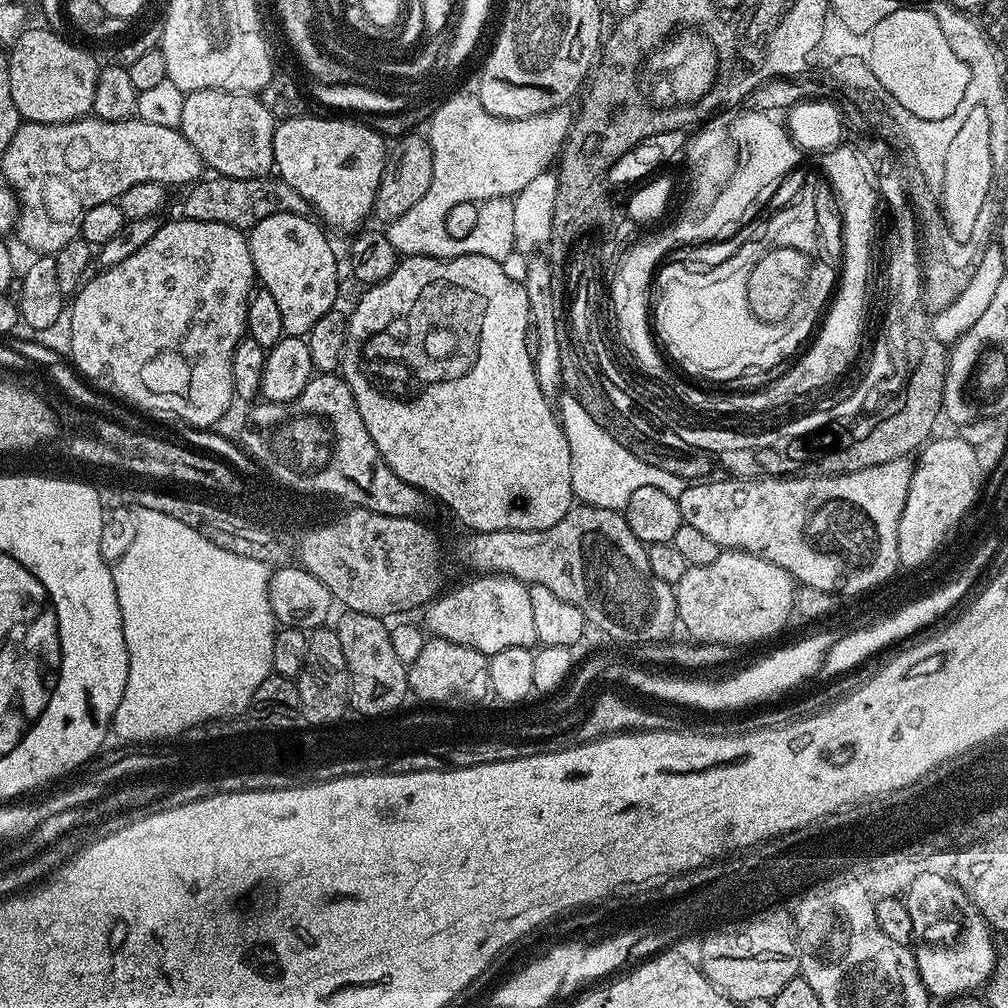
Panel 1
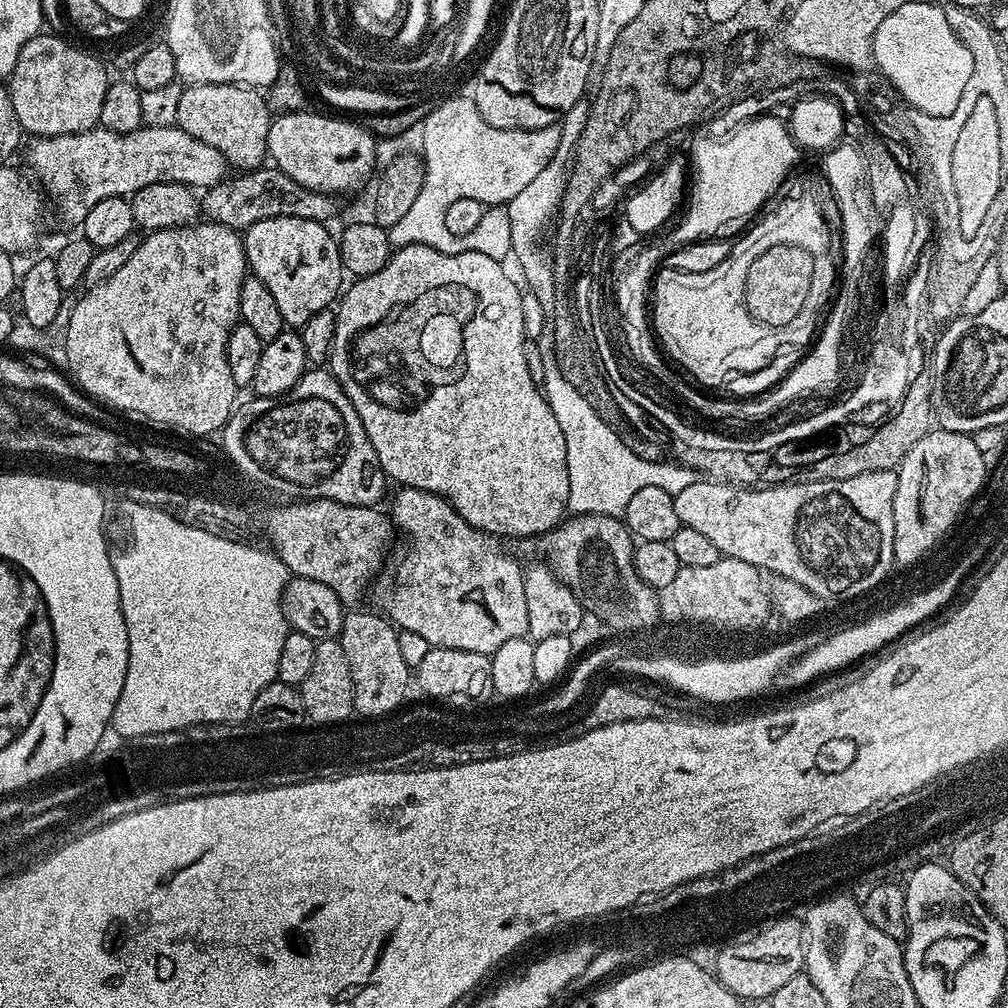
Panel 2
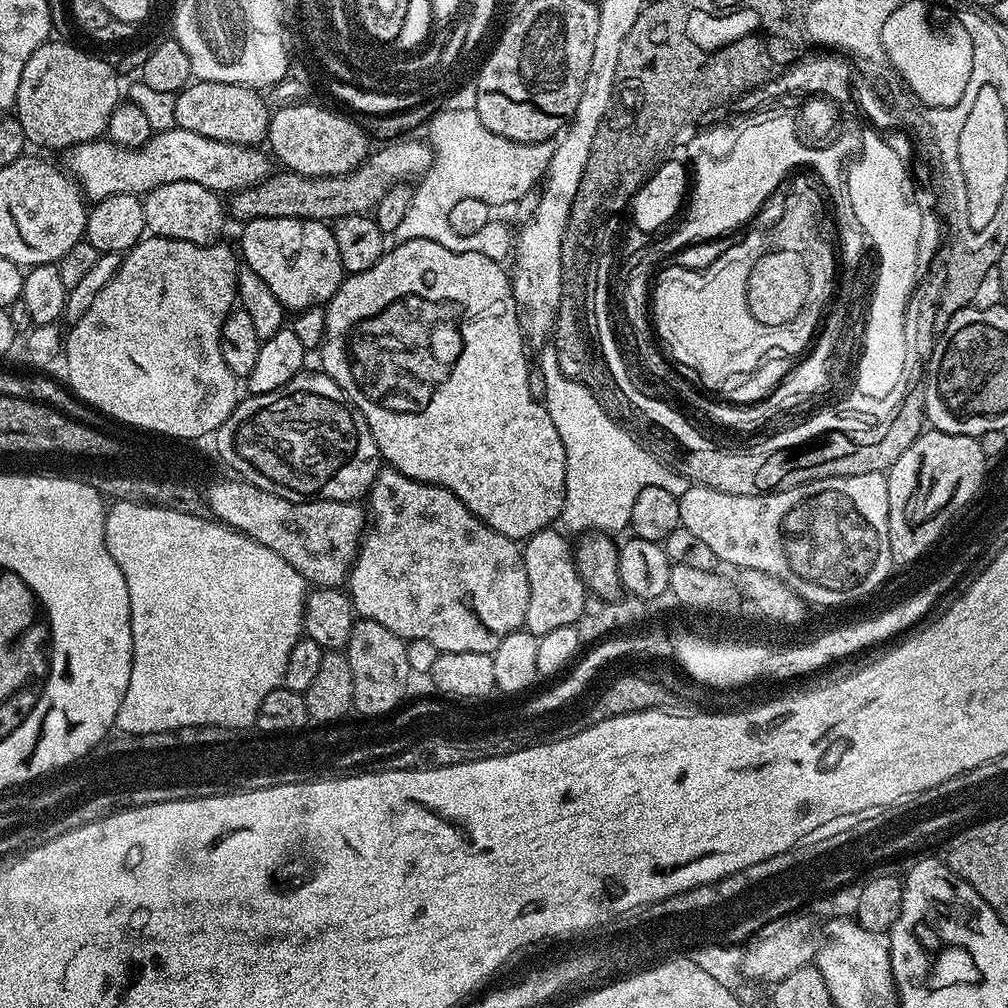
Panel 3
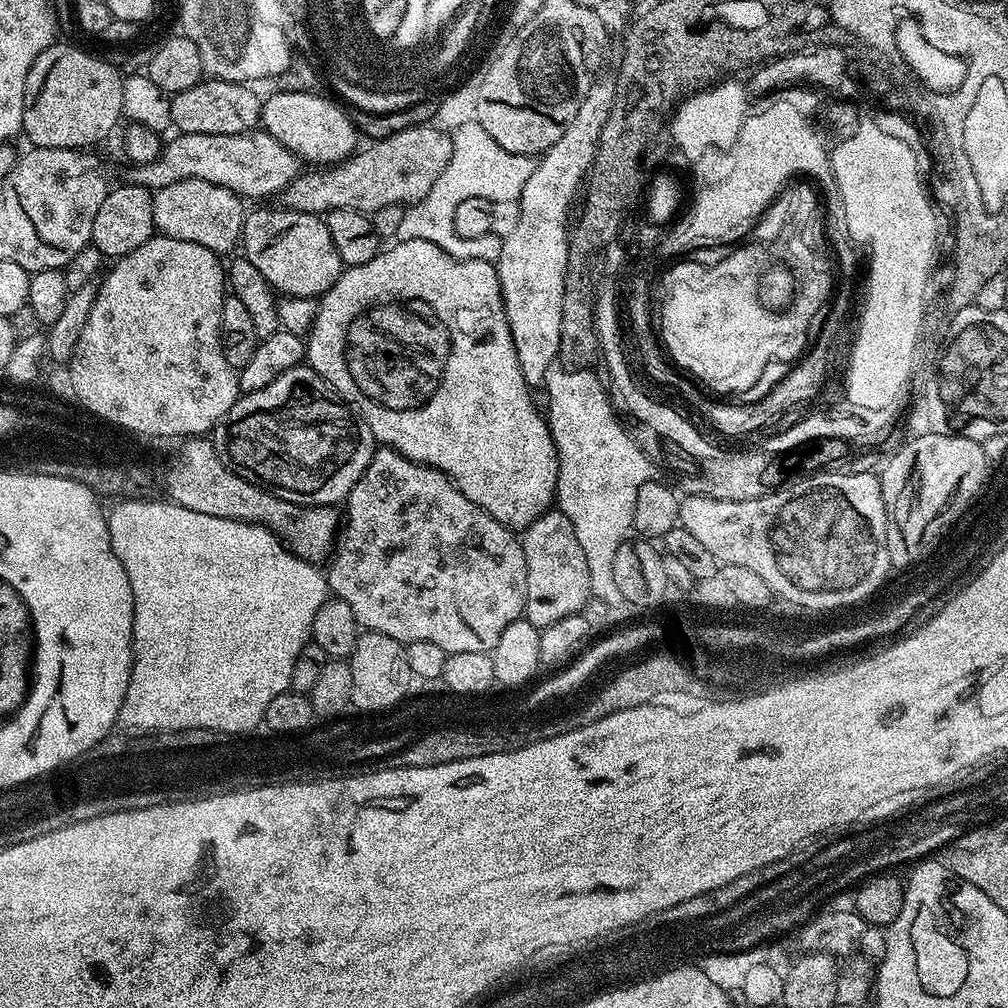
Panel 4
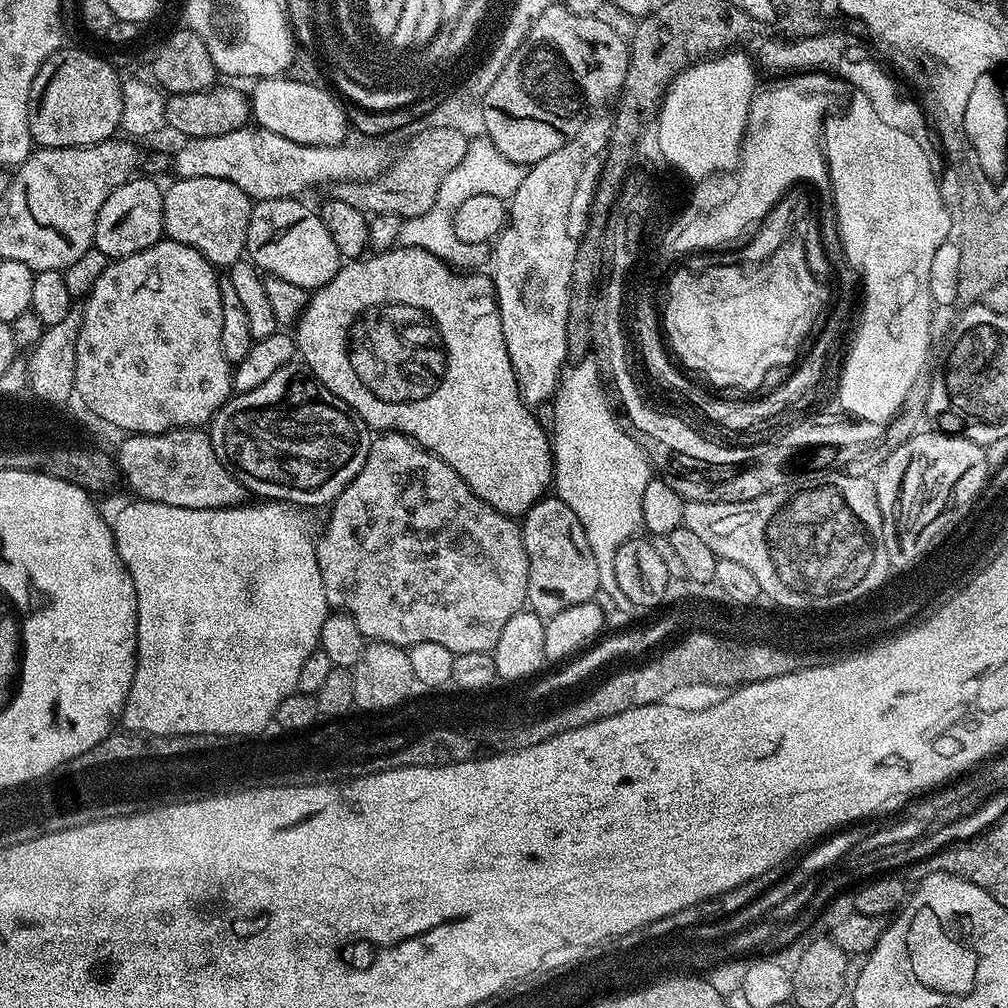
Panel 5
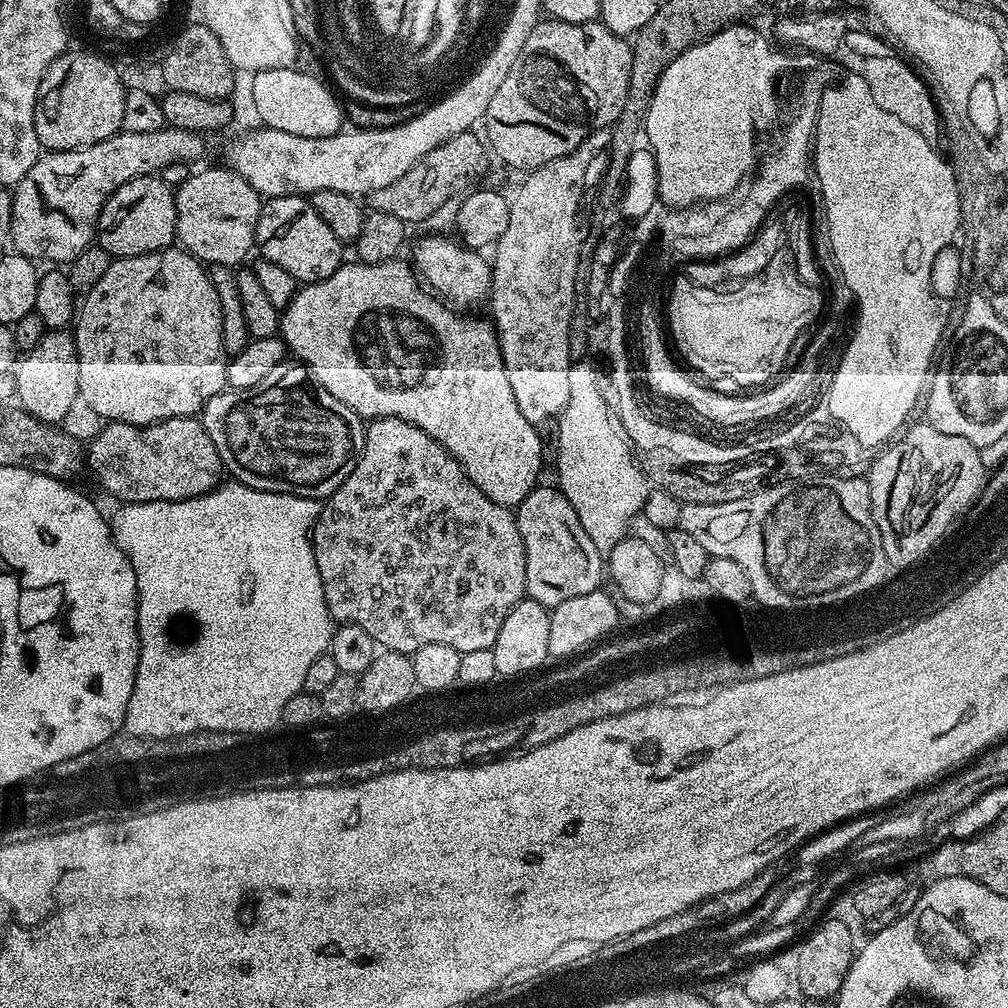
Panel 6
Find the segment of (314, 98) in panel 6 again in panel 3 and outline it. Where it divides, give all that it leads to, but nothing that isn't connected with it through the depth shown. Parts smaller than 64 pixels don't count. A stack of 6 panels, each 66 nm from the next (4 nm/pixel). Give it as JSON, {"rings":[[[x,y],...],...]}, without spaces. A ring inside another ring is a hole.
{"rings":[[[310,103],[285,104],[269,115],[266,144],[271,155],[277,161],[280,159],[287,171],[303,176],[337,176],[354,170],[370,155],[368,136],[351,115],[339,116],[328,108]]]}

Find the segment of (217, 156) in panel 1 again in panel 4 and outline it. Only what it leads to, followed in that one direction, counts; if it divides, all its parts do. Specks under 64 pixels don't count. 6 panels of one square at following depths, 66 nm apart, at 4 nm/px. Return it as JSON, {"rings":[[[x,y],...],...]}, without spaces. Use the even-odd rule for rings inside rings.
{"rings":[[[204,78],[170,99],[172,128],[183,134],[242,134],[252,132],[262,120],[262,96],[248,84]]]}

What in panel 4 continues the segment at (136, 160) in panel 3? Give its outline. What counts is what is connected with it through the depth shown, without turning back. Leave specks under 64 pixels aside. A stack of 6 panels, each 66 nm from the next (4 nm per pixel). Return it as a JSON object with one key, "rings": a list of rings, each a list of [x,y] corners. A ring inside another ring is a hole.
{"rings":[[[263,130],[242,134],[183,134],[173,135],[173,140],[163,145],[160,156],[149,164],[135,165],[131,170],[131,183],[155,190],[183,180],[205,180],[214,186],[226,186],[236,196],[260,202],[263,196],[279,197],[290,182],[301,175],[302,161],[278,138]]]}

